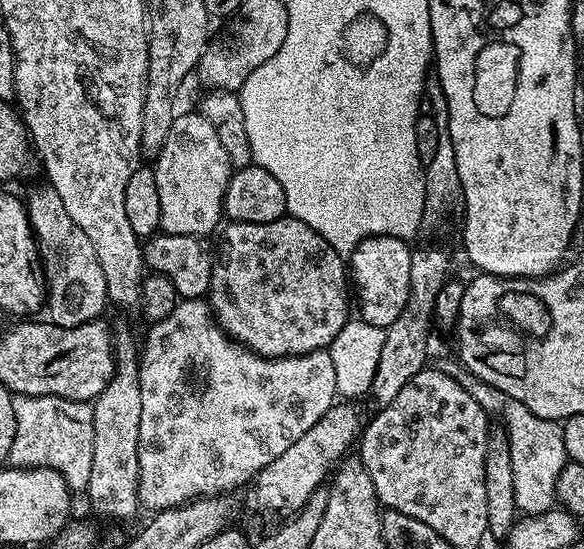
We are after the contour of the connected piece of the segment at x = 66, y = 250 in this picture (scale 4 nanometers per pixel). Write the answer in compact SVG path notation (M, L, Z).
M42 184L29 195L24 195L23 203L29 213L29 227L33 229L33 237L37 239L39 266L47 283L48 321L63 328L75 328L88 322L98 321L107 307L107 280L103 280L103 268L99 268L99 256L95 256L95 248L91 240L71 220L67 208L63 208L63 200L53 191L52 186Z

